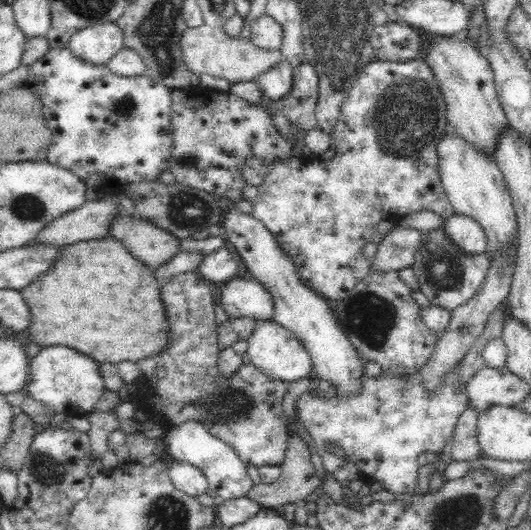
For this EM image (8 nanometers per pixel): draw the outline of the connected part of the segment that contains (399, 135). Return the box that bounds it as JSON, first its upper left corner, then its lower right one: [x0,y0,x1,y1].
[251,59,455,300]

